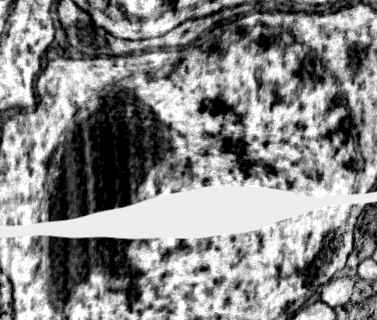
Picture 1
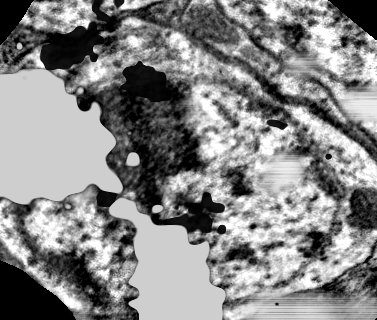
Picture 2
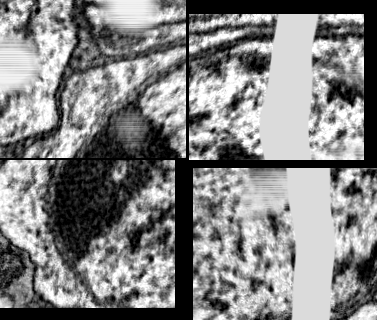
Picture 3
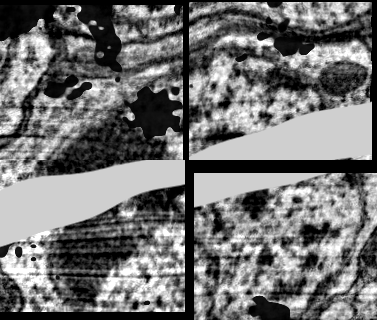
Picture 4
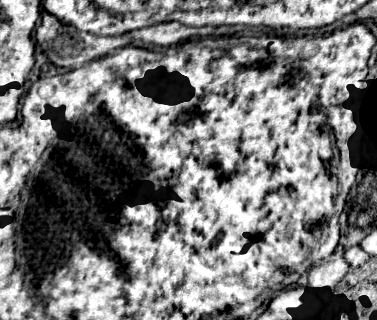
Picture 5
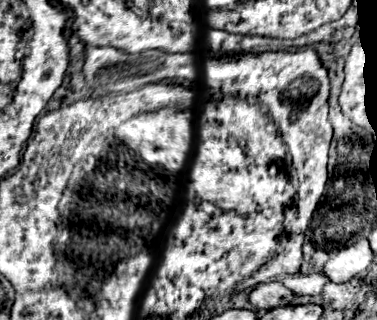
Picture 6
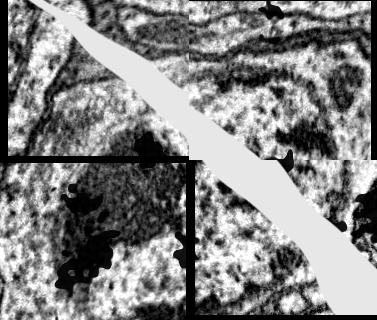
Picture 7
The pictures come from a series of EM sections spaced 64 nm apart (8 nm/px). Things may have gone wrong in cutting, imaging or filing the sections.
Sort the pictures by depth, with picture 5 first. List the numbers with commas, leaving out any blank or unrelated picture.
5, 1, 3, 4, 2, 6, 7

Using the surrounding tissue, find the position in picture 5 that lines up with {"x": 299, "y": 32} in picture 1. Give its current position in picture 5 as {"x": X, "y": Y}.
{"x": 285, "y": 54}

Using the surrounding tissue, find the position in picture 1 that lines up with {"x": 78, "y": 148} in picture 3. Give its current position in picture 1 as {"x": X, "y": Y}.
{"x": 66, "y": 130}

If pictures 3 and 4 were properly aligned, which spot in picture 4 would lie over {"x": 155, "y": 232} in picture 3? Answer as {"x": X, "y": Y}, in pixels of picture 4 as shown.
{"x": 167, "y": 273}

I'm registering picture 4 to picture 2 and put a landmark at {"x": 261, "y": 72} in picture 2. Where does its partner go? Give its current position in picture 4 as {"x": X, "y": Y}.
{"x": 170, "y": 55}

